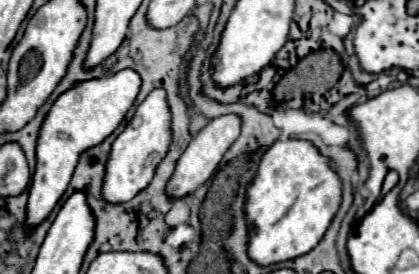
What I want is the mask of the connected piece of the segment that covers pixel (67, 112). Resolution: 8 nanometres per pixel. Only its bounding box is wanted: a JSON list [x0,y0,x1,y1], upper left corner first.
[28,68,140,226]

